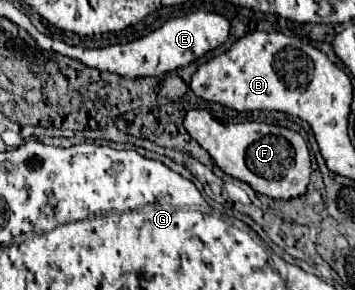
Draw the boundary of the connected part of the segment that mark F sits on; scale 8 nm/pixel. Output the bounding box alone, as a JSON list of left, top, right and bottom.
[185,109,311,199]

